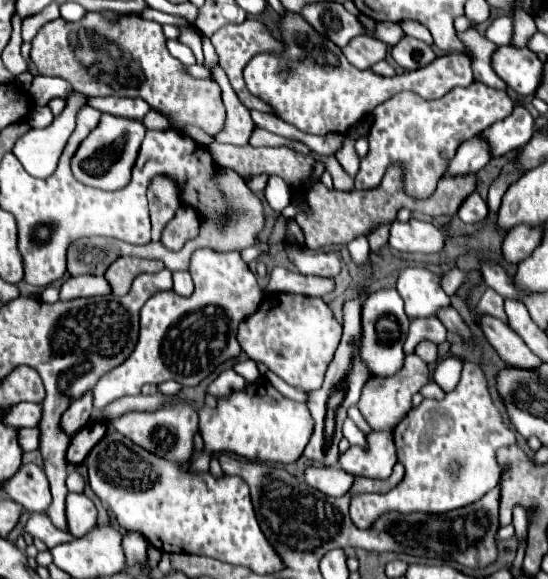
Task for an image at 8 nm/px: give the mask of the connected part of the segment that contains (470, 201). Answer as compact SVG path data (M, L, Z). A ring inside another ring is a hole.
M473 192L473 194L461 204L461 208L459 208L459 212L457 212L457 216L459 216L465 224L481 222L481 220L487 218L487 214L489 214L489 208L487 208L487 204L483 202L483 198L481 198L477 192Z

